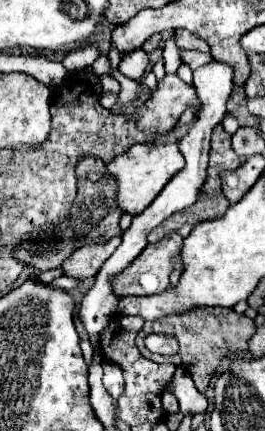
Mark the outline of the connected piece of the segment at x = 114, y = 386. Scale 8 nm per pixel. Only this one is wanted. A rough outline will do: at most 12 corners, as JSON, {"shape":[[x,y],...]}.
{"shape":[[102,361],[102,383],[112,399],[124,391],[124,379],[118,365]]}

